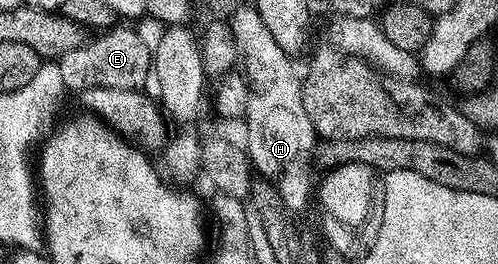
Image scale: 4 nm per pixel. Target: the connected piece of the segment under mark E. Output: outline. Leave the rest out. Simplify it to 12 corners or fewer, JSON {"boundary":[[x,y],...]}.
{"boundary":[[107,28],[57,58],[67,90],[143,88],[152,49]]}

